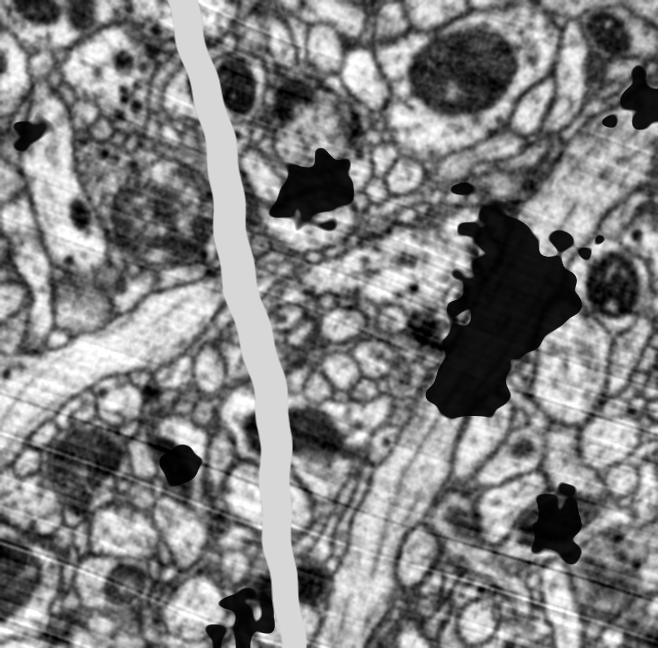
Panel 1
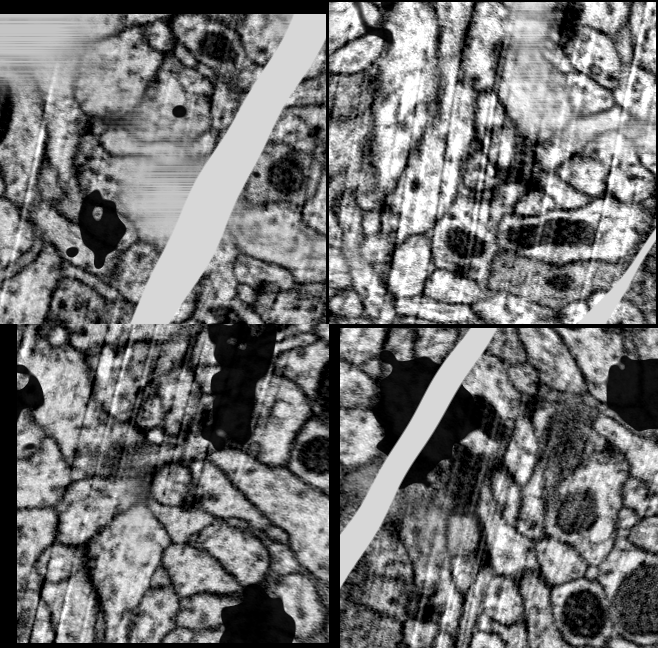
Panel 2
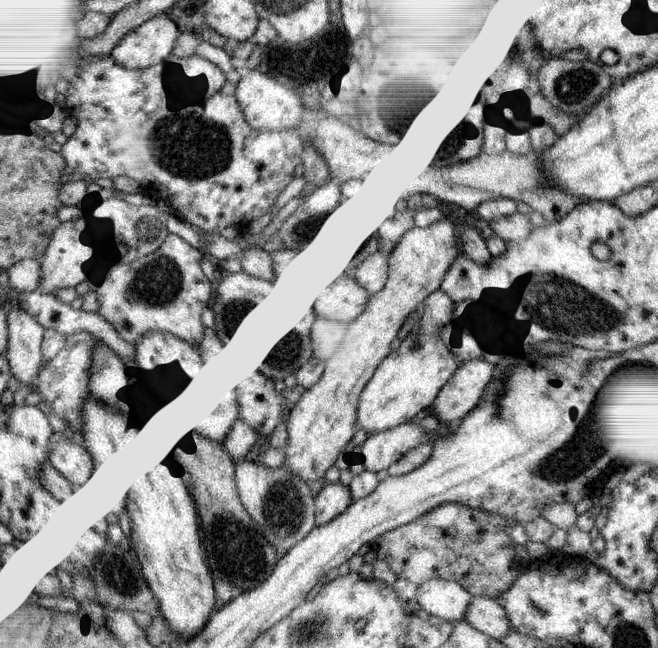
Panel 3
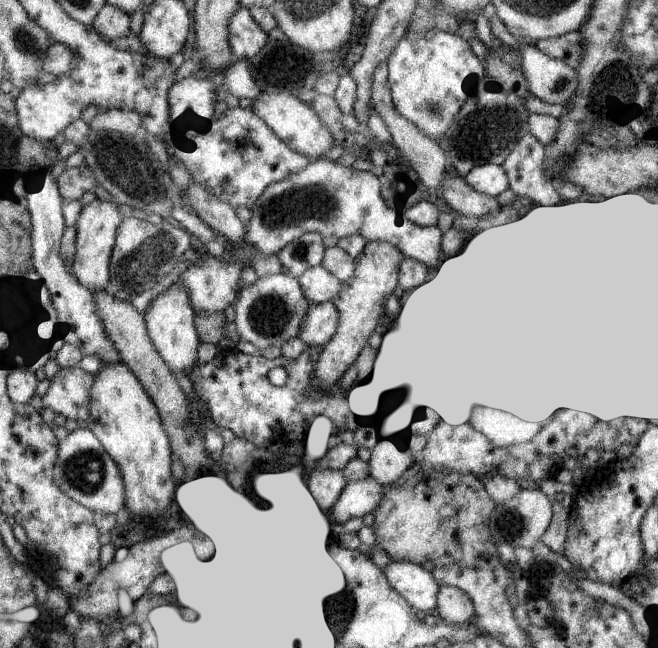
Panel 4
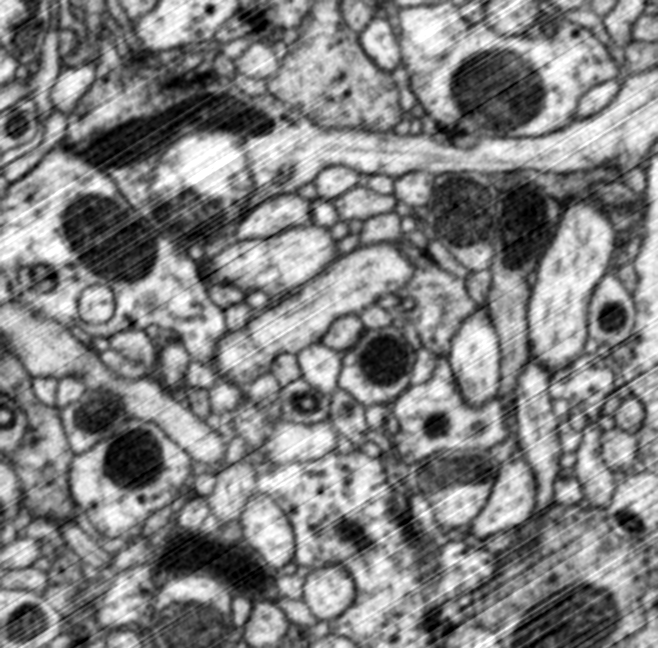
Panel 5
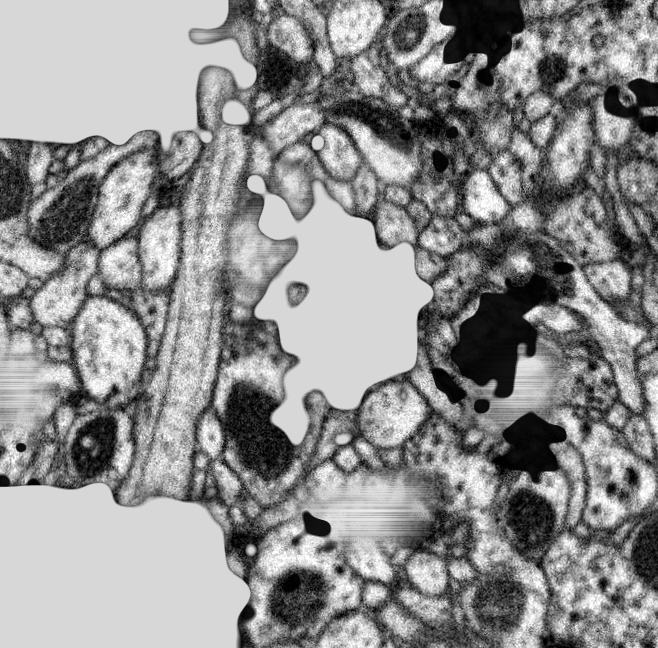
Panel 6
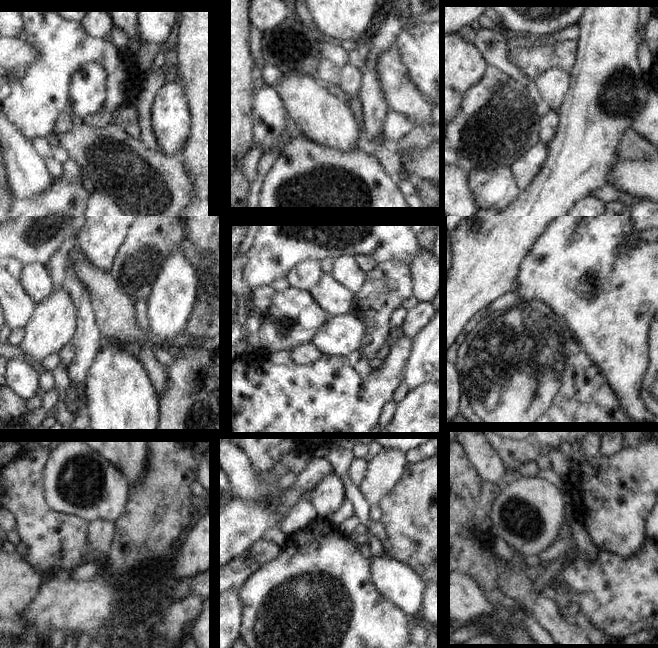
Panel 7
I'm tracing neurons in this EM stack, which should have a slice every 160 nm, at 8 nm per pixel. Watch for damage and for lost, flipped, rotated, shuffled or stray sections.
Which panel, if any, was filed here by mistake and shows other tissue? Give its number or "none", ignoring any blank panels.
2

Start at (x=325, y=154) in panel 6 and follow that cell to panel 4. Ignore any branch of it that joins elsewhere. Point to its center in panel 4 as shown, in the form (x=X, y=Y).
(x=298, y=124)

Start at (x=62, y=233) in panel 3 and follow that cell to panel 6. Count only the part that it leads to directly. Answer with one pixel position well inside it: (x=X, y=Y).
(x=126, y=190)

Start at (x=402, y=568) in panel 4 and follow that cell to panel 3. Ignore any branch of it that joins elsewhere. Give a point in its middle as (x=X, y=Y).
(x=445, y=599)

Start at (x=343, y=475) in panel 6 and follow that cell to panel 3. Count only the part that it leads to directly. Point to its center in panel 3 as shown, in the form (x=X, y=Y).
(x=333, y=500)

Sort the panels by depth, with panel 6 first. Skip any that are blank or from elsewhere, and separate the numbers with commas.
6, 1, 7, 4, 5, 3

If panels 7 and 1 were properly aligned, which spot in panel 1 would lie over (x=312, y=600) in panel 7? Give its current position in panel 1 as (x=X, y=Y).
(x=444, y=87)

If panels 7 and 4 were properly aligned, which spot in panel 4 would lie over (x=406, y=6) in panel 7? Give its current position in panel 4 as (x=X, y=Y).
(x=395, y=22)

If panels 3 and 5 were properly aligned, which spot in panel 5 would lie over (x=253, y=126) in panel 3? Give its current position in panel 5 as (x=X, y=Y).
(x=296, y=527)

